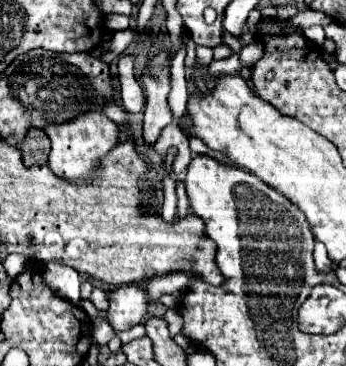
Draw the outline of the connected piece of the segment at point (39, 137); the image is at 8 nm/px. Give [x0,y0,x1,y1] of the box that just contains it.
[19,129,49,167]

